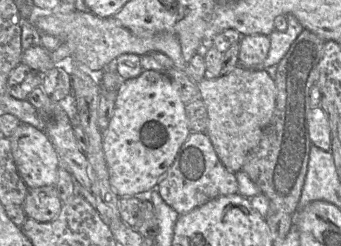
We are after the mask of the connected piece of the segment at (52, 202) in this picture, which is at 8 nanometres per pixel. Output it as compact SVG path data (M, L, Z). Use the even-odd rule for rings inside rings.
M50 185L28 188L22 207L26 217L45 223L57 218L62 204L56 186Z

